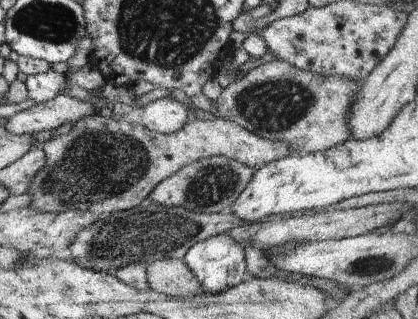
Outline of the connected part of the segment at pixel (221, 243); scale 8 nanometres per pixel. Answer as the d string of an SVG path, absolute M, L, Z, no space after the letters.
M228 234L212 236L190 247L184 256L184 264L202 286L204 295L220 294L240 285L247 277L245 250Z

